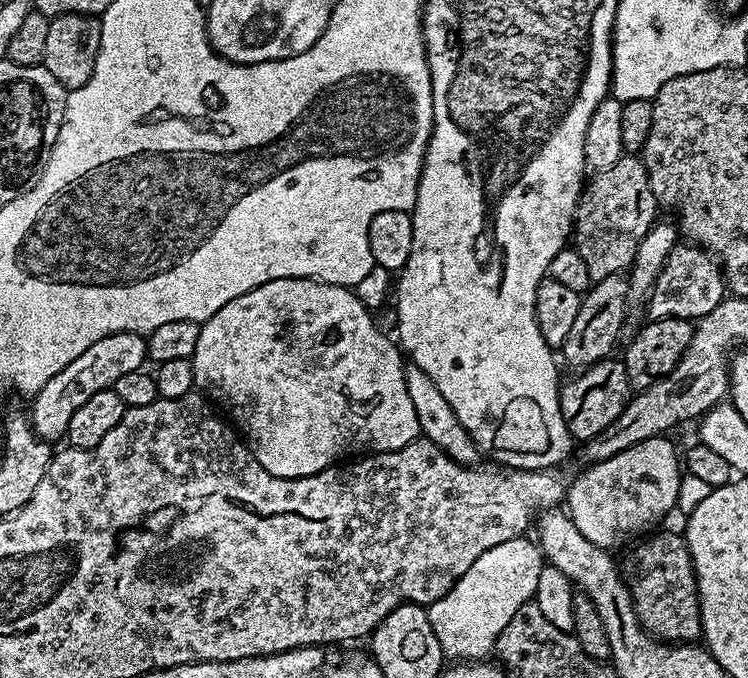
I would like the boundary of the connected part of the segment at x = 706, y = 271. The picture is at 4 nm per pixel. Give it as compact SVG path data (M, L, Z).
M678 242L670 250L662 270L648 295L648 320L662 318L682 318L693 322L701 320L714 306L718 306L726 298L726 285L723 271L711 252L698 244Z

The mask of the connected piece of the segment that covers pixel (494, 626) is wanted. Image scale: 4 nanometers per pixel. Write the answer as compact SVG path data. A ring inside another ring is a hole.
M519 536L494 550L486 550L451 590L442 598L427 605L430 626L438 637L445 657L452 662L476 662L493 651L498 634L506 630L506 622L514 618L518 606L535 597L538 574L542 567L542 553L535 543Z

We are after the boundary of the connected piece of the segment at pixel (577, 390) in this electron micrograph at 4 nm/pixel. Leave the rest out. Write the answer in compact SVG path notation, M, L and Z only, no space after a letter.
M620 358L600 360L588 368L581 368L569 380L565 379L560 386L560 413L568 427L569 437L573 441L593 440L628 404L630 385L624 369L624 361Z

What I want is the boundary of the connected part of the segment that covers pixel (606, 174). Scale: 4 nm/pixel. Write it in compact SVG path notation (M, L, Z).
M625 154L618 162L614 162L614 166L596 172L593 177L593 180L591 177L587 181L586 190L581 191L571 239L574 241L574 247L578 250L578 254L582 254L582 262L586 262L586 271L595 282L611 276L619 276L631 269L632 260L638 254L638 246L642 242L642 238L646 238L646 234L652 229L653 224L657 223L658 205L654 198L654 190L650 190L648 171L639 155Z

